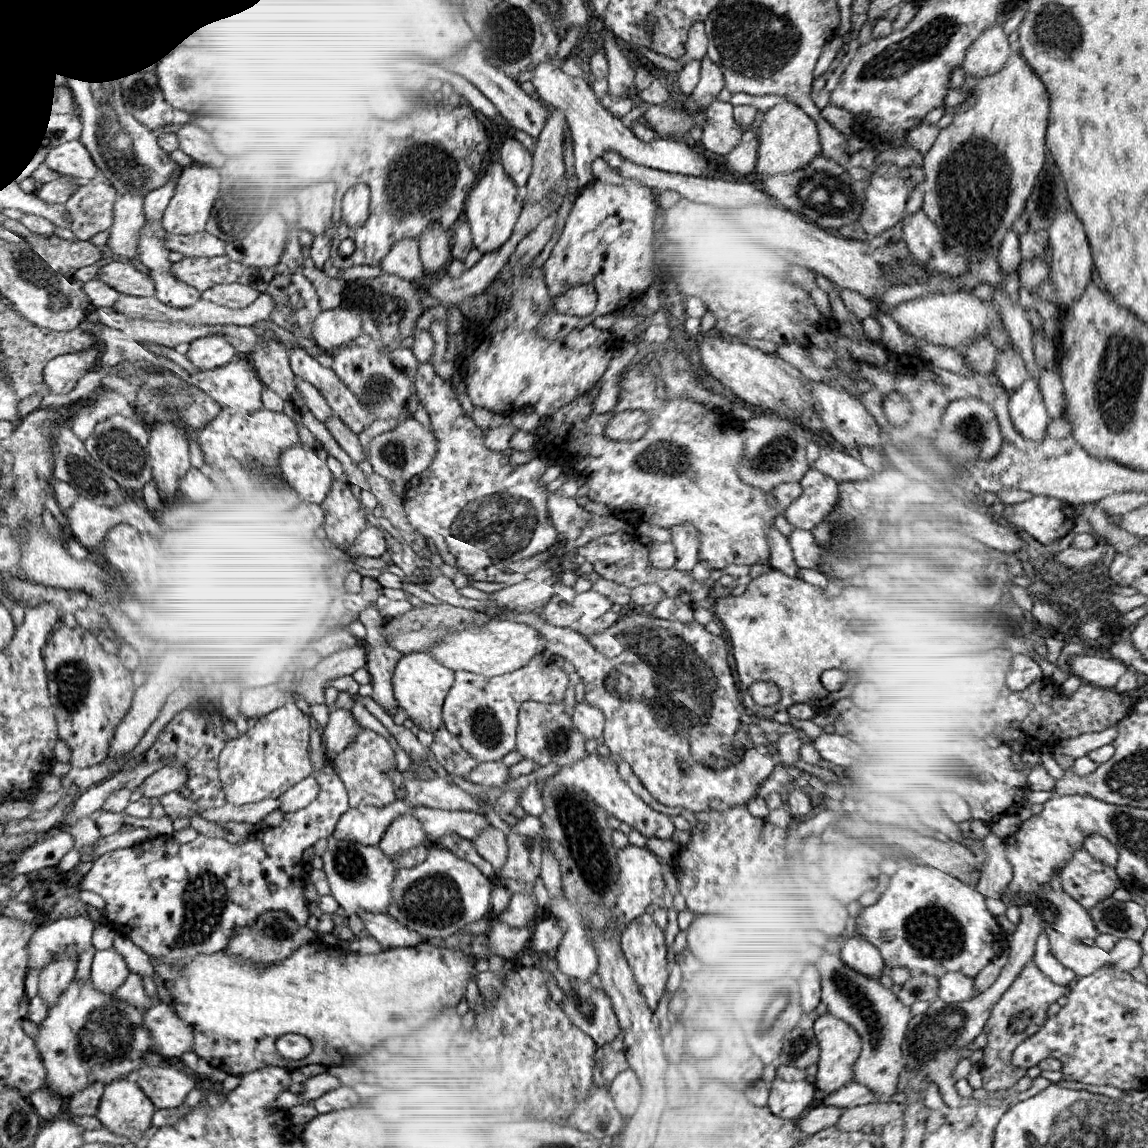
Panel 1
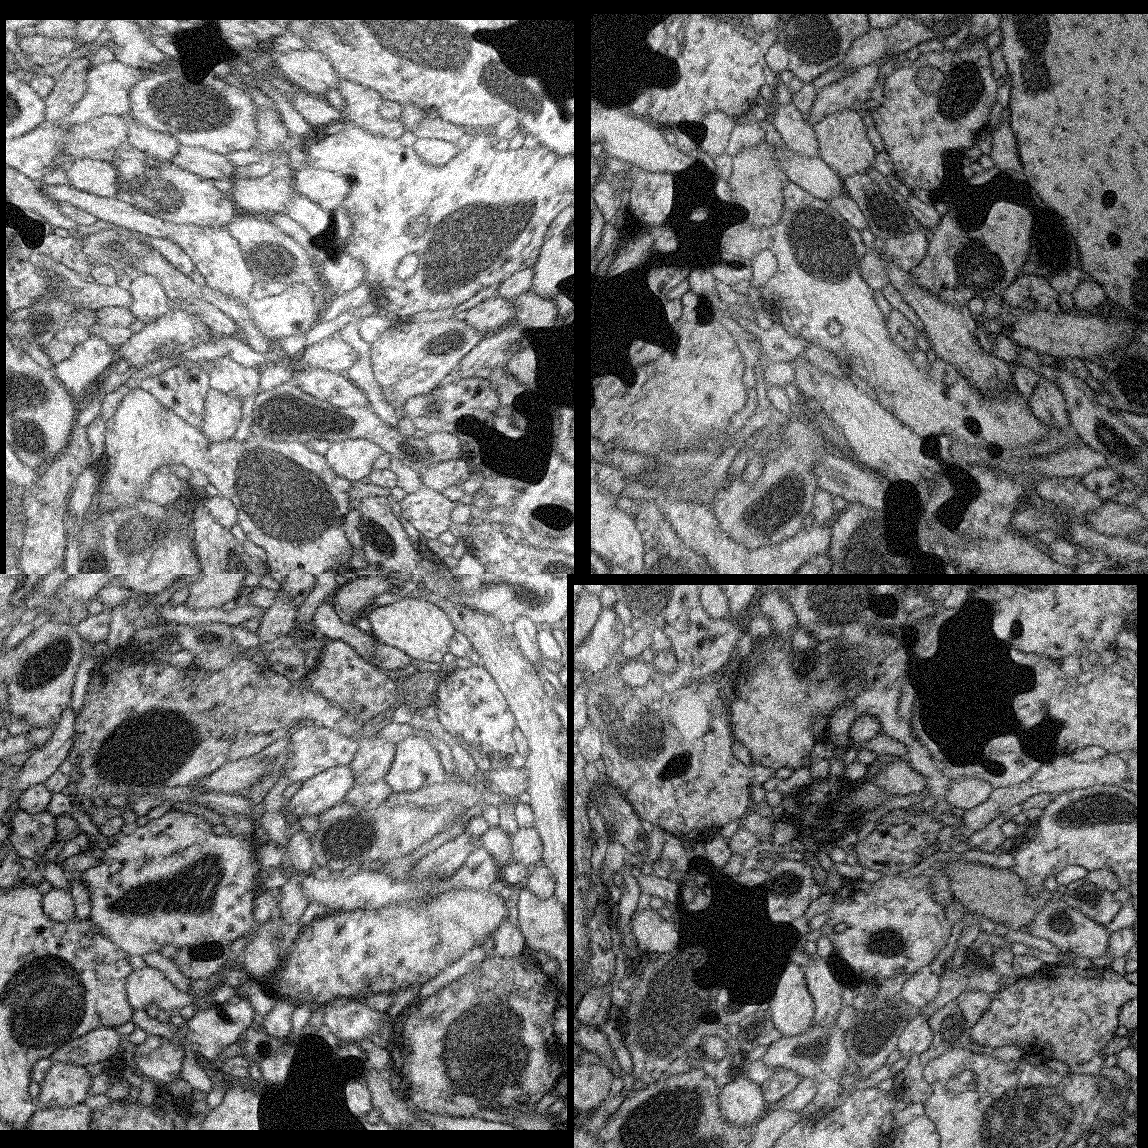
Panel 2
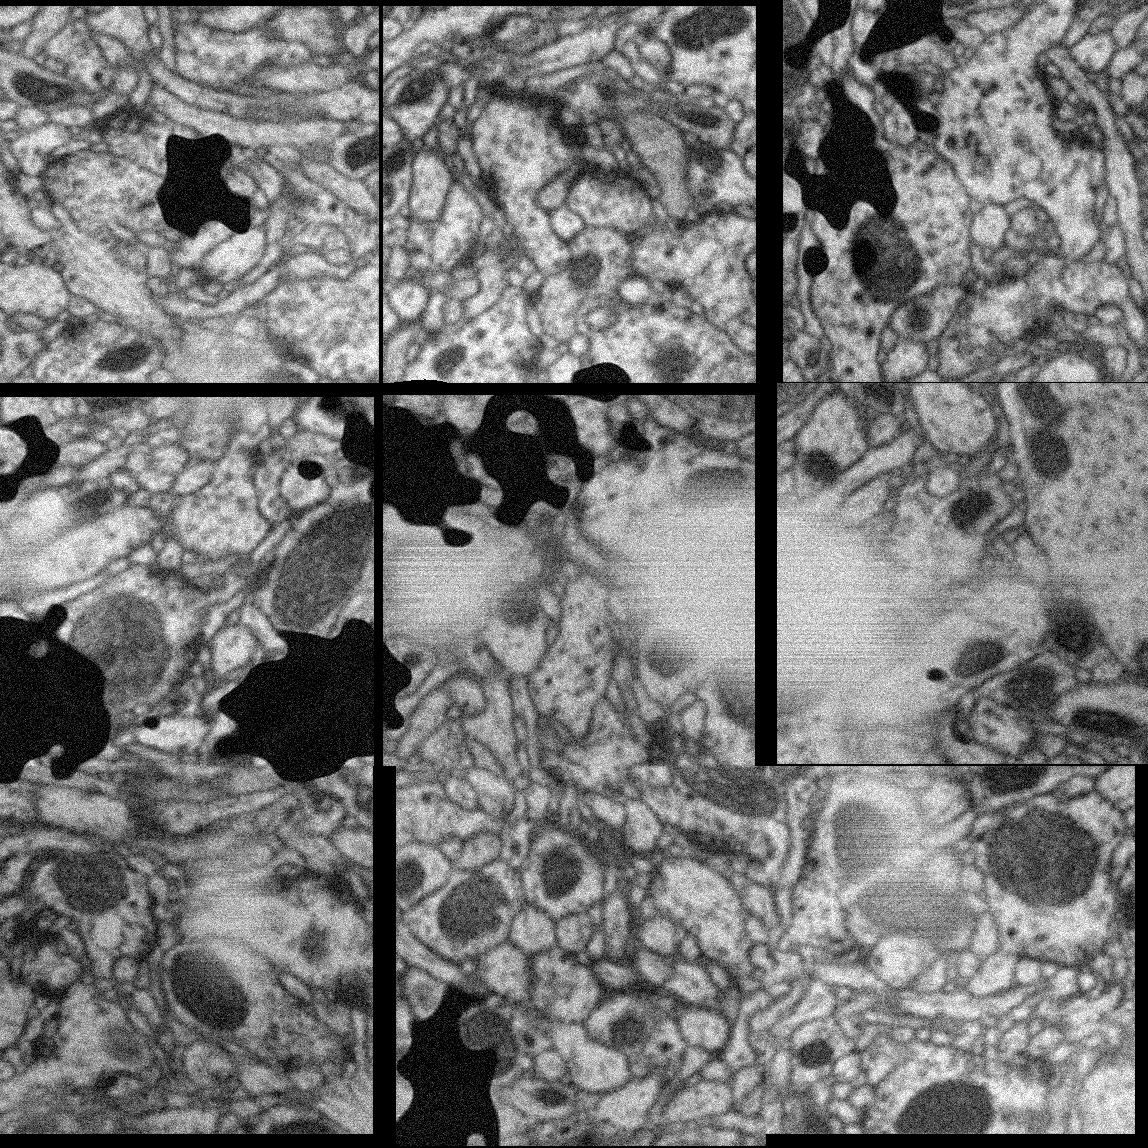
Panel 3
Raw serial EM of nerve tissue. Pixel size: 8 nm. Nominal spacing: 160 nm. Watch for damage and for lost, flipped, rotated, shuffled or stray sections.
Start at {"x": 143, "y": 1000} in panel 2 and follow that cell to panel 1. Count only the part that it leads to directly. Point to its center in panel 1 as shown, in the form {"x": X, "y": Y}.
{"x": 174, "y": 1035}

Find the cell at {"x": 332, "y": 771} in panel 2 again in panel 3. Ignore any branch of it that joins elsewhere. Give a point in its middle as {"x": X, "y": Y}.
{"x": 1092, "y": 53}

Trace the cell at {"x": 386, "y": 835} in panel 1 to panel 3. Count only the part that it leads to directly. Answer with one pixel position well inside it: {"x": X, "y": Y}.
{"x": 24, "y": 408}

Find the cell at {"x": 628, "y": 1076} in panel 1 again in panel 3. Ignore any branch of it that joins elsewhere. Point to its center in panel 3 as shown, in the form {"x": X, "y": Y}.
{"x": 233, "y": 646}

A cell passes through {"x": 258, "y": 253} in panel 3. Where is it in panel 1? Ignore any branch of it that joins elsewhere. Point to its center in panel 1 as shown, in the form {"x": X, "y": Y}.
{"x": 589, "y": 606}

